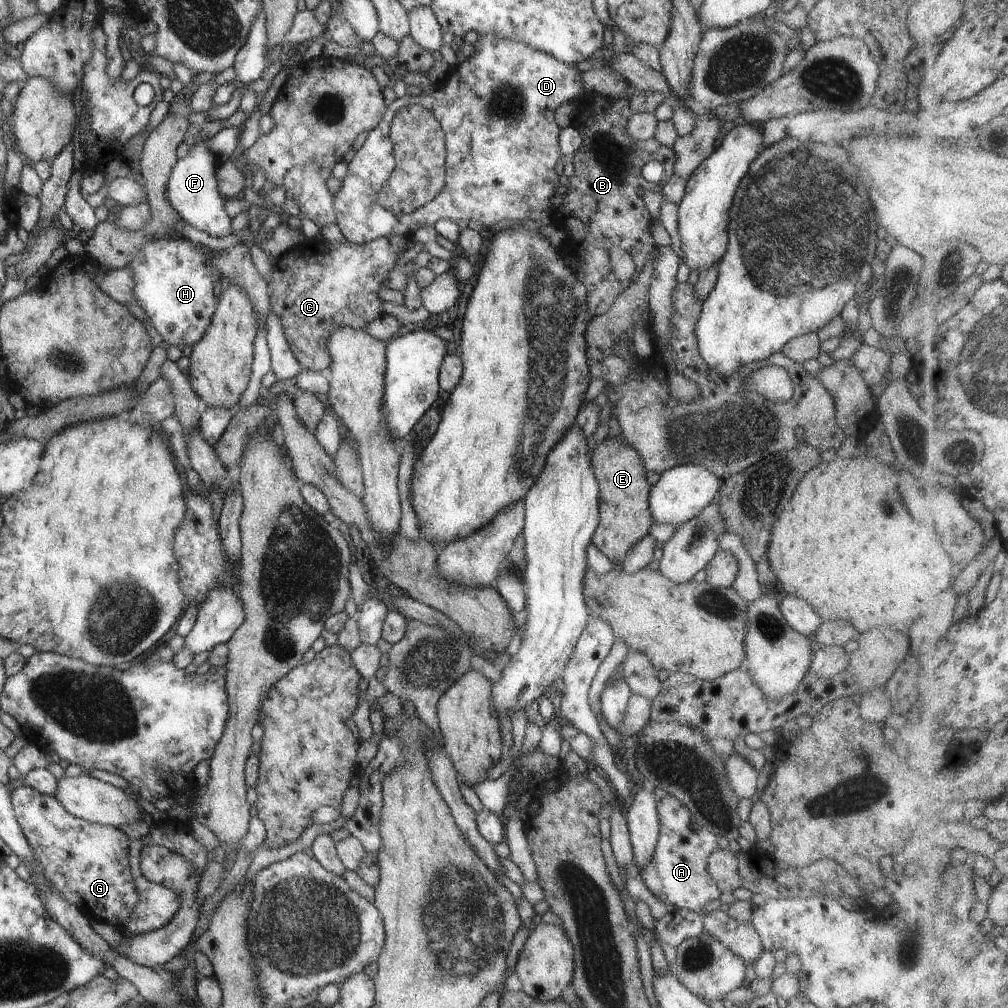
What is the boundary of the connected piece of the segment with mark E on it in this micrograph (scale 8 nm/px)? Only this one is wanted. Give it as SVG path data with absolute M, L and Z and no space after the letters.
M620 435L598 443L594 448L591 462L600 495L600 522L592 540L596 548L612 563L622 563L628 550L650 532L650 526L655 521L648 502L651 485L646 479L647 470L642 456Z

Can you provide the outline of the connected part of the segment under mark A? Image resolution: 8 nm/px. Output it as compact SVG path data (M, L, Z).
M666 796L658 801L659 836L652 860L640 871L639 878L648 890L662 902L674 906L702 912L704 906L721 895L718 884L706 870L708 856L718 849L716 834L702 828L692 816L692 811L677 798Z

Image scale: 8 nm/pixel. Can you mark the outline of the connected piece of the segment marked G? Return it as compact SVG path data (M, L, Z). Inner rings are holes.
M28 785L12 790L11 801L22 834L52 888L70 904L78 906L89 921L102 920L116 928L124 928L124 920L140 900L128 860L128 836L114 826L75 817L55 797L46 796Z

